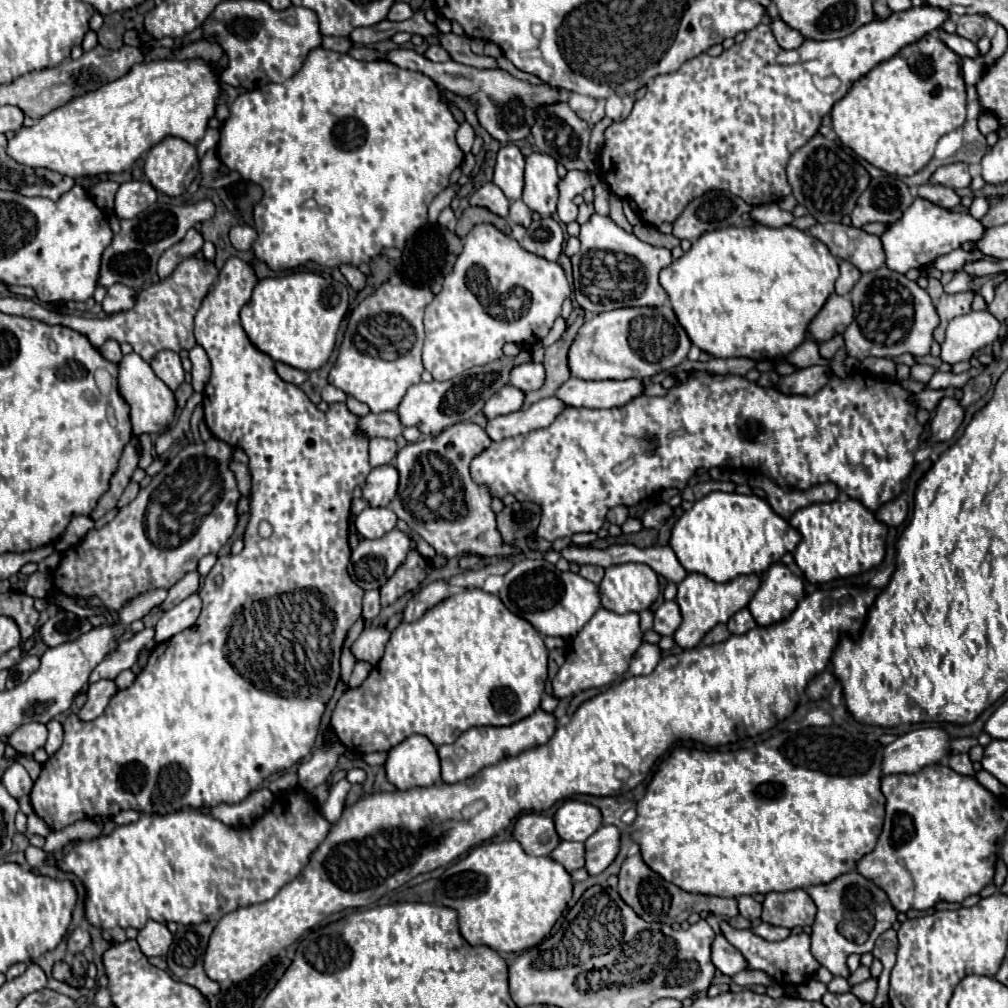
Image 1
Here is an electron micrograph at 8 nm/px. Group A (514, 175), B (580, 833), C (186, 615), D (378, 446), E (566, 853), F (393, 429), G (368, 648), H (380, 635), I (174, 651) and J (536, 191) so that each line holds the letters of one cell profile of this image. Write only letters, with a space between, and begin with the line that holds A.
A
B
C
D
E
F
G H
I
J

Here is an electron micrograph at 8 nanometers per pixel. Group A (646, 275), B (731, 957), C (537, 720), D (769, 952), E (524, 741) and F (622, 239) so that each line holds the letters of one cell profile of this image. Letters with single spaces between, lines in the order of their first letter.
A F
B
C E
D

